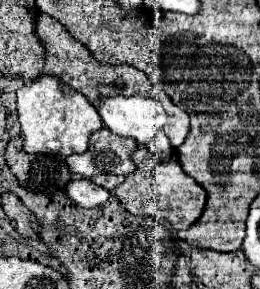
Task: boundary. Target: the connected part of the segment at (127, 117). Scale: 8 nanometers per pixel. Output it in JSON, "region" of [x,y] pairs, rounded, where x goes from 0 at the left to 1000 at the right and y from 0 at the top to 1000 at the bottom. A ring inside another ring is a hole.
{"region":[[[392,336],[377,349],[377,391],[392,405],[400,439],[415,439],[431,460],[469,474],[508,474],[531,495],[569,495],[585,467],[615,446],[615,405],[638,405],[631,391],[608,391],[608,349],[577,336]]]}

